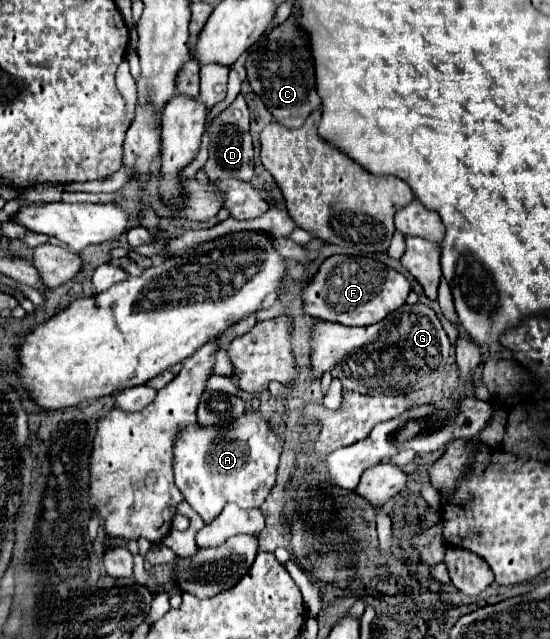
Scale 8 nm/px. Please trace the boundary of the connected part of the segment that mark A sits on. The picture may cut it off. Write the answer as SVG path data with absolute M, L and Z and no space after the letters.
M243 413L241 417L233 419L225 427L217 425L187 425L177 433L175 445L173 445L173 471L175 471L175 485L183 493L185 501L203 517L205 523L211 523L227 503L235 503L245 509L259 508L267 499L269 491L277 483L277 469L279 469L279 457L283 451L283 441L275 433L275 429L269 425L269 421L259 413Z

